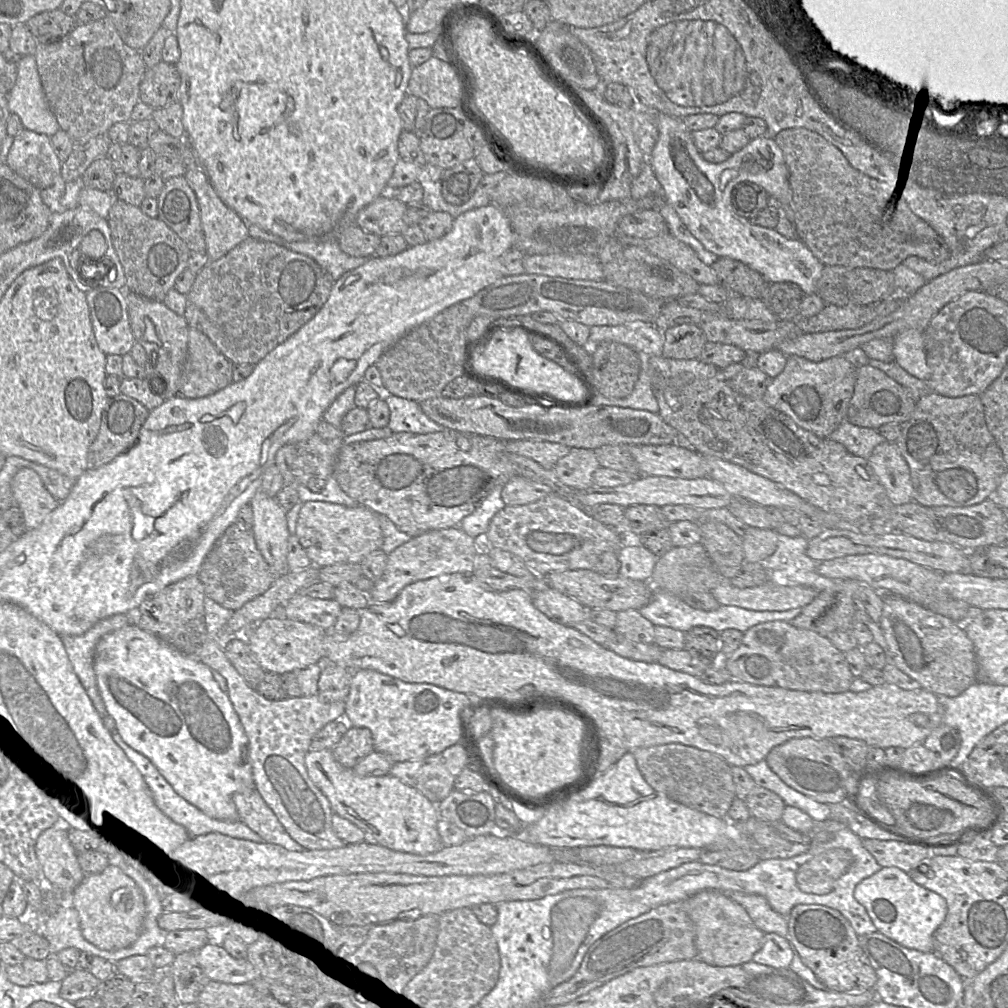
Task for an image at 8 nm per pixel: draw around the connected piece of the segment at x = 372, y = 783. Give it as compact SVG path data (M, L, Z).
M331 749L308 751L305 765L310 779L327 797L333 812L364 831L368 837L365 842L416 855L432 854L443 848L437 830L438 805L397 777L359 776L337 762Z

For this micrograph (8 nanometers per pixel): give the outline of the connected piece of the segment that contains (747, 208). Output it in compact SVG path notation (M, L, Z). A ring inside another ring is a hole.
M742 182L732 190L731 205L739 216L751 219L767 207L768 197L768 193L759 185Z

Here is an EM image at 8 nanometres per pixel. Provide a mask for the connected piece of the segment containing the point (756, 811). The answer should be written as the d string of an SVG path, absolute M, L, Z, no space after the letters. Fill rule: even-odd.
M759 785L750 791L745 802L751 817L768 822L781 820L786 807L784 800L778 794Z

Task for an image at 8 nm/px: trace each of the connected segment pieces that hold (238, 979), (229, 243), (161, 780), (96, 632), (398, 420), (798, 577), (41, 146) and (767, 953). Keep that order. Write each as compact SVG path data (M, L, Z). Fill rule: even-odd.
M211 941L195 953L200 968L211 980L243 984L258 978L253 965L247 959L232 957L223 947Z
M187 169L184 177L195 192L200 208L202 230L206 243L206 254L211 261L216 261L249 237L249 224L219 198L204 170Z
M113 733L111 735L116 744L125 752L128 759L137 767L139 772L142 774L146 784L151 791L152 797L157 807L175 823L184 826L192 838L207 835L210 833L220 833L237 839L249 840L255 843L266 843L260 835L251 830L246 824L244 824L240 820L223 821L211 818L203 813L196 806L192 805L182 796L180 796L167 782L167 780L163 777L163 775L159 772L155 765L146 756L137 752L128 744L126 744L119 733Z
M115 614L98 621L82 635L60 636L74 672L102 719L109 714L99 692L94 672L95 647L104 635L126 625L128 625L126 614Z
M382 392L380 398L385 400L389 406L390 420L388 427L394 433L428 434L441 432L446 429L444 426L431 420L416 401L407 400L389 392Z
M779 535L778 547L775 553L762 562L770 573L770 580L781 585L810 587L819 593L832 586L835 581L820 575L817 571L819 562L807 555L808 544L809 540L803 535L798 537Z
M25 128L14 137L6 163L40 190L52 186L61 176L62 162L53 149L51 138Z
M765 933L764 944L752 960L774 968L789 968L794 956L794 947L787 937Z

